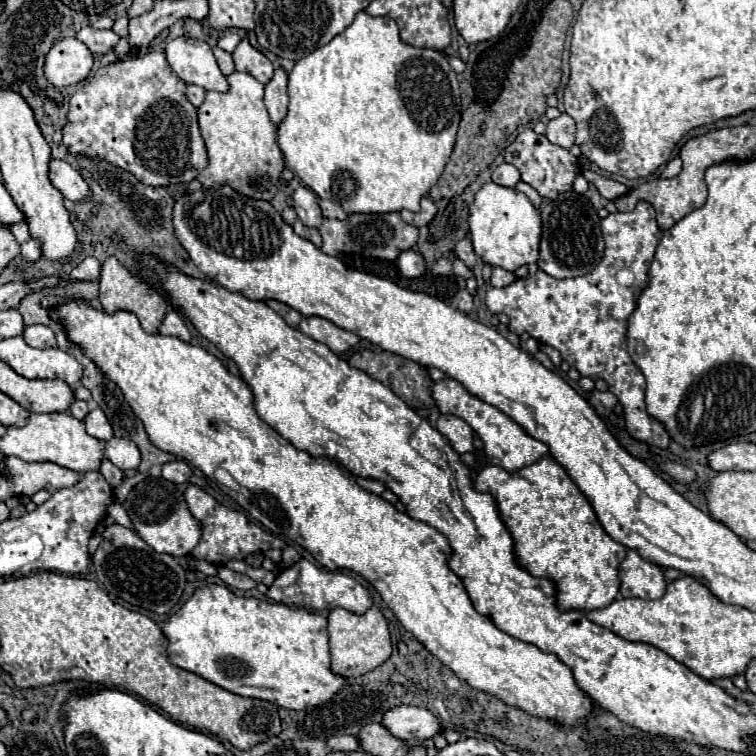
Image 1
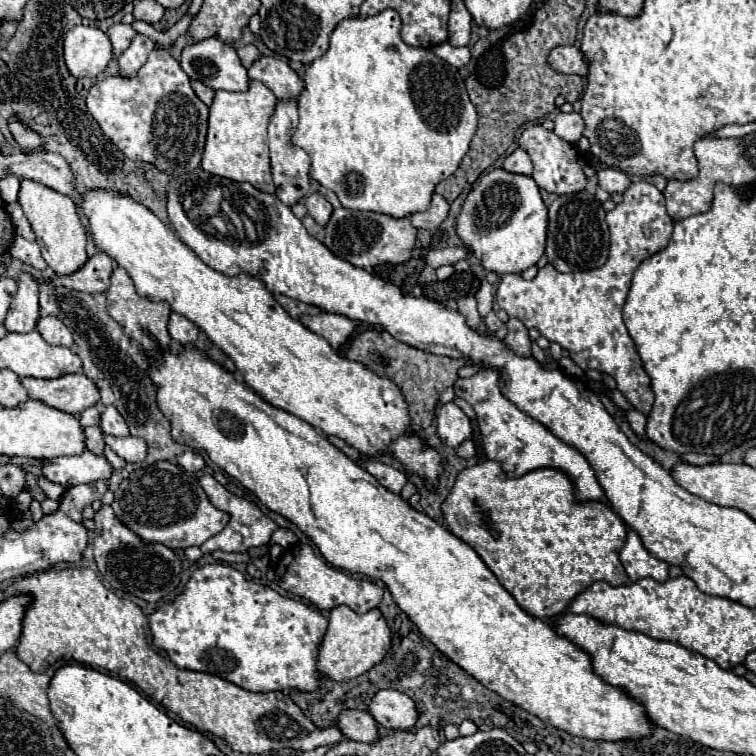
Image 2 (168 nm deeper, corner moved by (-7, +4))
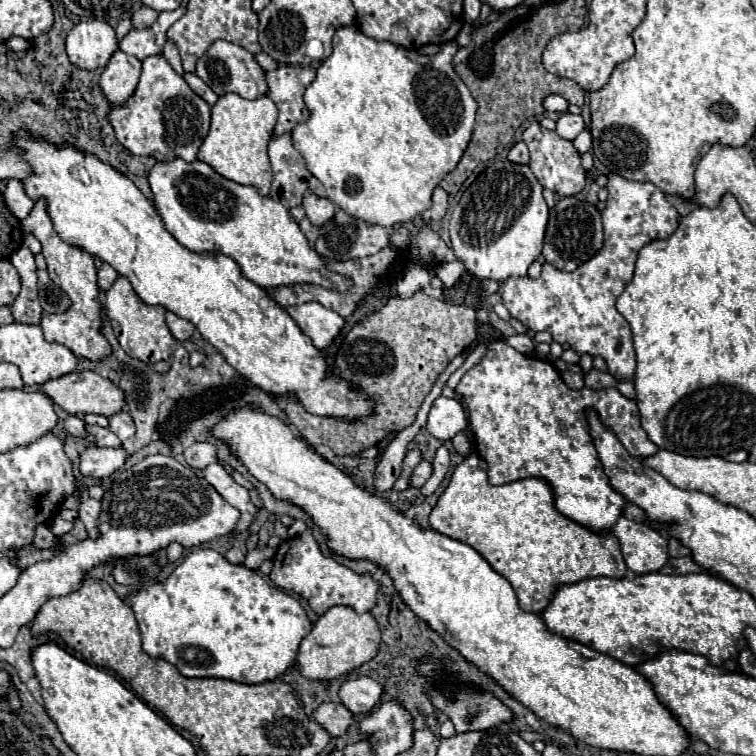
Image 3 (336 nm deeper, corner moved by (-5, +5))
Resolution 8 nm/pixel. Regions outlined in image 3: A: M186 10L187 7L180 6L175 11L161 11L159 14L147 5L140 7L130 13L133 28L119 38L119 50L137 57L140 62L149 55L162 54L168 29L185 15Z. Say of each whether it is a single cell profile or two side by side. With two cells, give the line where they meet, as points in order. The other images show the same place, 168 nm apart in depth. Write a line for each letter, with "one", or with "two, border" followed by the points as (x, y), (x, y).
A: two, border (158, 13), (157, 18), (150, 26), (133, 28)

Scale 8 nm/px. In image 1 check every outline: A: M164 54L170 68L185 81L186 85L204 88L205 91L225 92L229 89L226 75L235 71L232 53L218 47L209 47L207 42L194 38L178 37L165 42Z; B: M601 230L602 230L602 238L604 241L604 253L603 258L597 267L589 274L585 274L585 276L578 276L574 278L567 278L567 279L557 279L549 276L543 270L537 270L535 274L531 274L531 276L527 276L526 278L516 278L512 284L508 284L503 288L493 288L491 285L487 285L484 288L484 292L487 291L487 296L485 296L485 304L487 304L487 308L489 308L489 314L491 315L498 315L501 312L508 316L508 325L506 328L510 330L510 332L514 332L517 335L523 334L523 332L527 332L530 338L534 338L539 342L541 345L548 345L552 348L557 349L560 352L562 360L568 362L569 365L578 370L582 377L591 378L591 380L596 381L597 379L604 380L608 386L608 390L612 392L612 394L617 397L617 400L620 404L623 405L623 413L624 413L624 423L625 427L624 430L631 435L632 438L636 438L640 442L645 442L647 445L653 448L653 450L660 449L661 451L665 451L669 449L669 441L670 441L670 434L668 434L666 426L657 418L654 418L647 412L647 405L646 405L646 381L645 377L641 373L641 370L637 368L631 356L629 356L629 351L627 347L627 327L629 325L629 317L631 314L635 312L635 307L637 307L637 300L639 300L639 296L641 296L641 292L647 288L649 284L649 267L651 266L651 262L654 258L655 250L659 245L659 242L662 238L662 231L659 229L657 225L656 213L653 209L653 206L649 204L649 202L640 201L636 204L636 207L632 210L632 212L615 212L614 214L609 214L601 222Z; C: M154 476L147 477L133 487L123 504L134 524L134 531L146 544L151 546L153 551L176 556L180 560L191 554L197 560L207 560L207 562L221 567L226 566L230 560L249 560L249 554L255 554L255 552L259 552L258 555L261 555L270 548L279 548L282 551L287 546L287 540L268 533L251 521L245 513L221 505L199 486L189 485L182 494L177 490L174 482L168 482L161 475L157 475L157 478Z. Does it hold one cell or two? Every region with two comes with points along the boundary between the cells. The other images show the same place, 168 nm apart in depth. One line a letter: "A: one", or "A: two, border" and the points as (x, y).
A: two, border (212, 47), (214, 59), (219, 69), (225, 75)
B: one
C: two, border (183, 494), (183, 499), (190, 514), (201, 527), (199, 541), (191, 553)

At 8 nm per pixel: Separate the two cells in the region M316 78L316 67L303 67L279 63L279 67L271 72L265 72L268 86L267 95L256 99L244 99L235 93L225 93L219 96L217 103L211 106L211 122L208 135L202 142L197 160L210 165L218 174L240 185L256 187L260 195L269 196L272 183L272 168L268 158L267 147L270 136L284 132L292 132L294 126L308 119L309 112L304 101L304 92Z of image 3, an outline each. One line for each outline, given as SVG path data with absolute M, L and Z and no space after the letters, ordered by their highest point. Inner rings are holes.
M279 63L279 67L265 72L267 96L274 101L278 117L273 134L292 132L294 126L308 119L304 92L316 78L316 67Z
M225 93L219 96L217 103L211 106L210 128L206 139L204 139L200 146L197 160L206 163L206 165L210 165L210 167L215 169L222 177L240 183L240 185L256 187L260 195L269 196L273 174L270 158L268 158L267 154L267 147L270 136L273 135L277 117L278 112L276 105L267 95L252 100L244 99L235 93Z

